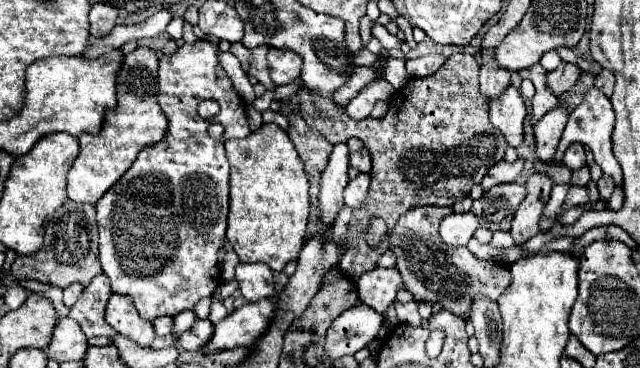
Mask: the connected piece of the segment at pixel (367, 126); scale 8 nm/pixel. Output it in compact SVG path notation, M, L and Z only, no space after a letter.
M451 54L437 74L431 74L425 78L411 78L403 88L399 88L393 94L393 98L389 100L387 114L379 120L365 118L355 122L353 118L347 116L343 108L337 108L333 102L323 98L311 98L311 94L305 88L301 88L297 94L301 96L301 106L299 106L301 116L311 128L323 132L325 138L331 140L333 145L346 143L348 139L357 136L359 140L363 140L365 148L373 156L371 188L367 194L367 202L363 202L361 208L343 210L333 222L333 236L337 240L347 240L343 248L343 260L339 266L353 280L357 280L363 272L373 270L377 266L379 256L387 250L387 238L383 238L377 248L371 248L365 240L365 234L373 216L381 216L387 228L393 228L399 216L411 208L429 206L429 204L451 206L459 198L469 196L471 186L483 180L483 176L489 172L491 162L497 164L505 158L507 140L489 122L487 98L479 94L479 62L471 54Z

